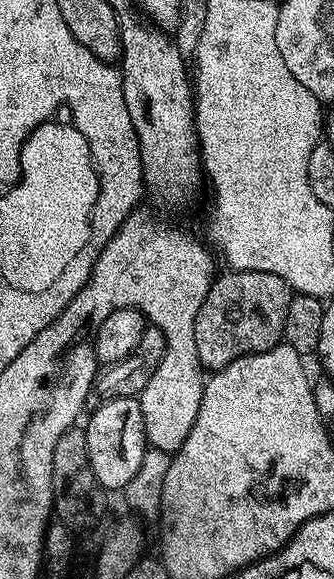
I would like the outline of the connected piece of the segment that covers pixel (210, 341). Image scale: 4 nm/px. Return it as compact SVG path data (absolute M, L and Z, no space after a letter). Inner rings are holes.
M230 269L224 272L212 283L195 322L197 357L201 357L201 365L211 373L246 355L265 353L279 346L293 294L291 286L277 273Z

